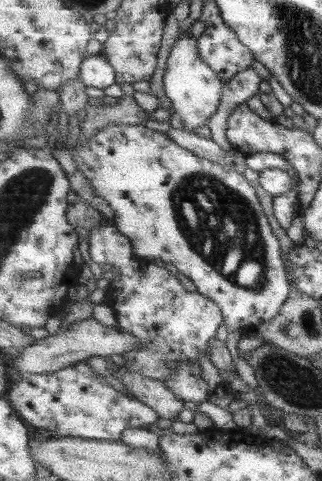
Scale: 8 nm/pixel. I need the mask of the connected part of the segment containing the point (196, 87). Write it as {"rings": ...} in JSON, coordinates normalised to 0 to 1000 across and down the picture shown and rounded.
{"rings":[[[602,44],[593,58],[562,71],[531,102],[509,158],[509,185],[531,225],[553,237],[553,258],[584,270],[627,264],[646,256],[655,239],[671,237],[689,206],[689,164],[665,152],[665,143],[627,123],[615,106],[615,83],[640,67],[634,52]]]}

